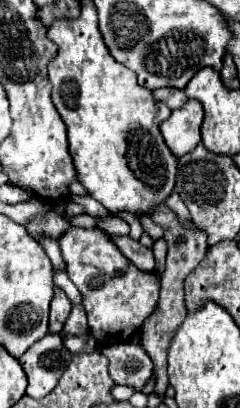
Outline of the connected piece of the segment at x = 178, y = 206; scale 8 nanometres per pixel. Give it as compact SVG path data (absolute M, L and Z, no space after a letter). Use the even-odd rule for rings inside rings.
M172 192L172 196L168 196L168 200L166 200L166 204L178 214L178 218L180 220L188 220L190 218L190 214L188 214L188 208L184 206L184 202L180 200L180 196L176 194L176 192Z

